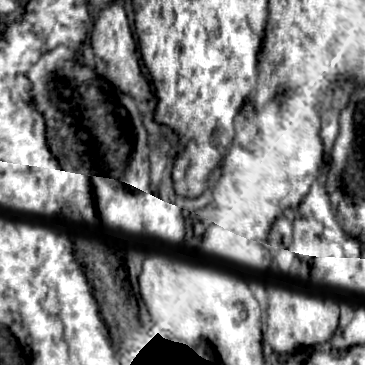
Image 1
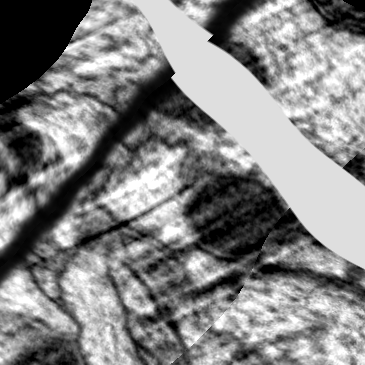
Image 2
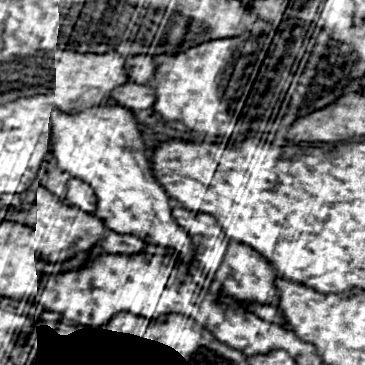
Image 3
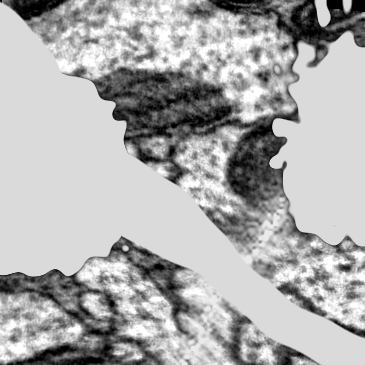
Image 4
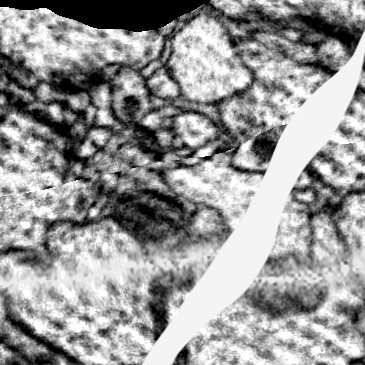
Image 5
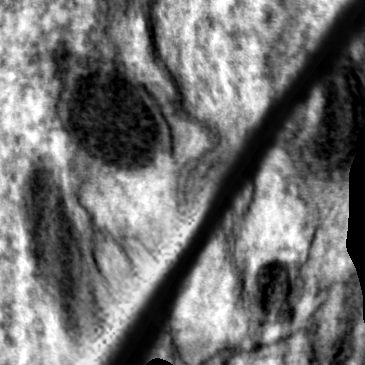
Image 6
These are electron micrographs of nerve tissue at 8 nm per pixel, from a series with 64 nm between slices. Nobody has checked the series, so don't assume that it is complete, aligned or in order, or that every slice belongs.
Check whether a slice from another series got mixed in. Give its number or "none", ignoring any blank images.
5

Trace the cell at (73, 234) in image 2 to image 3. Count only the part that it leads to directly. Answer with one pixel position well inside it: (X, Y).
(79, 194)

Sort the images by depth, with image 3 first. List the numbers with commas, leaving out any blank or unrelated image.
3, 4, 1, 6, 2

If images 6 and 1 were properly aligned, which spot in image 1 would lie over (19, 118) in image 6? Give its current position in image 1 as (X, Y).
(18, 153)

